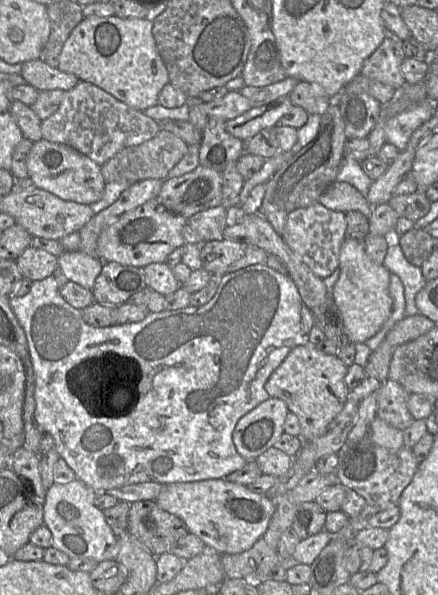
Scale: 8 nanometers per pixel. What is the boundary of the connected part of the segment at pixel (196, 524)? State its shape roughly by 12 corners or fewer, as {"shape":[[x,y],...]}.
{"shape":[[226,479],[165,484],[155,501],[219,554],[249,550],[275,511]]}

